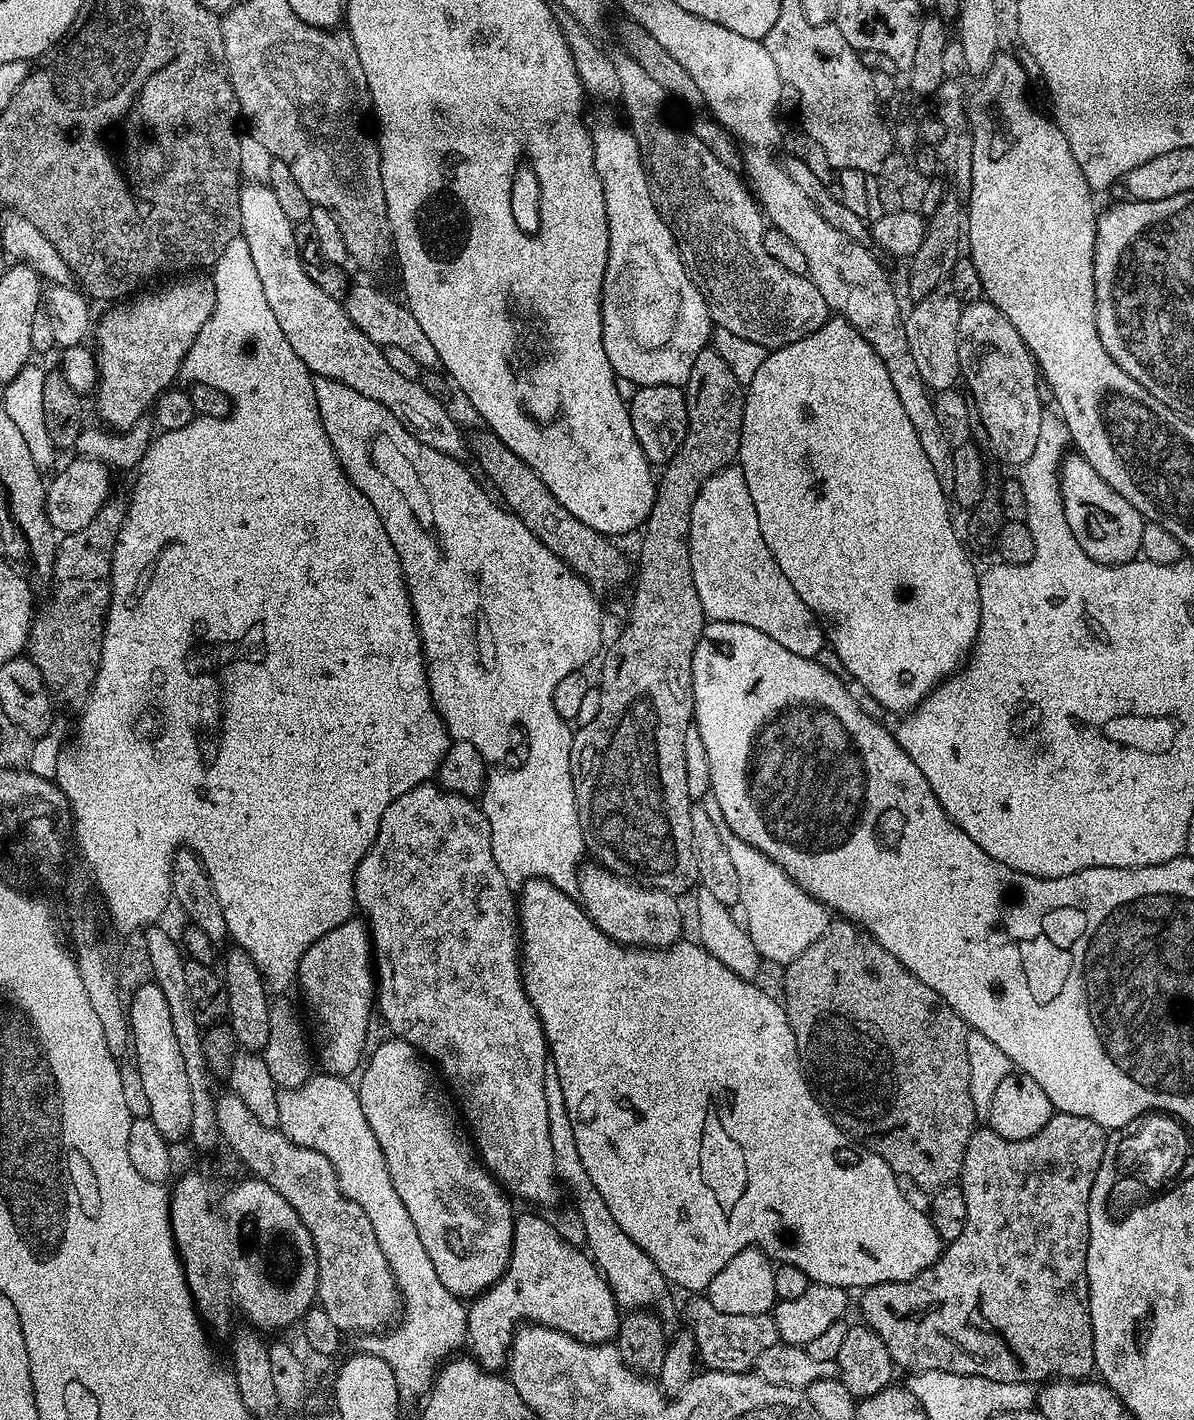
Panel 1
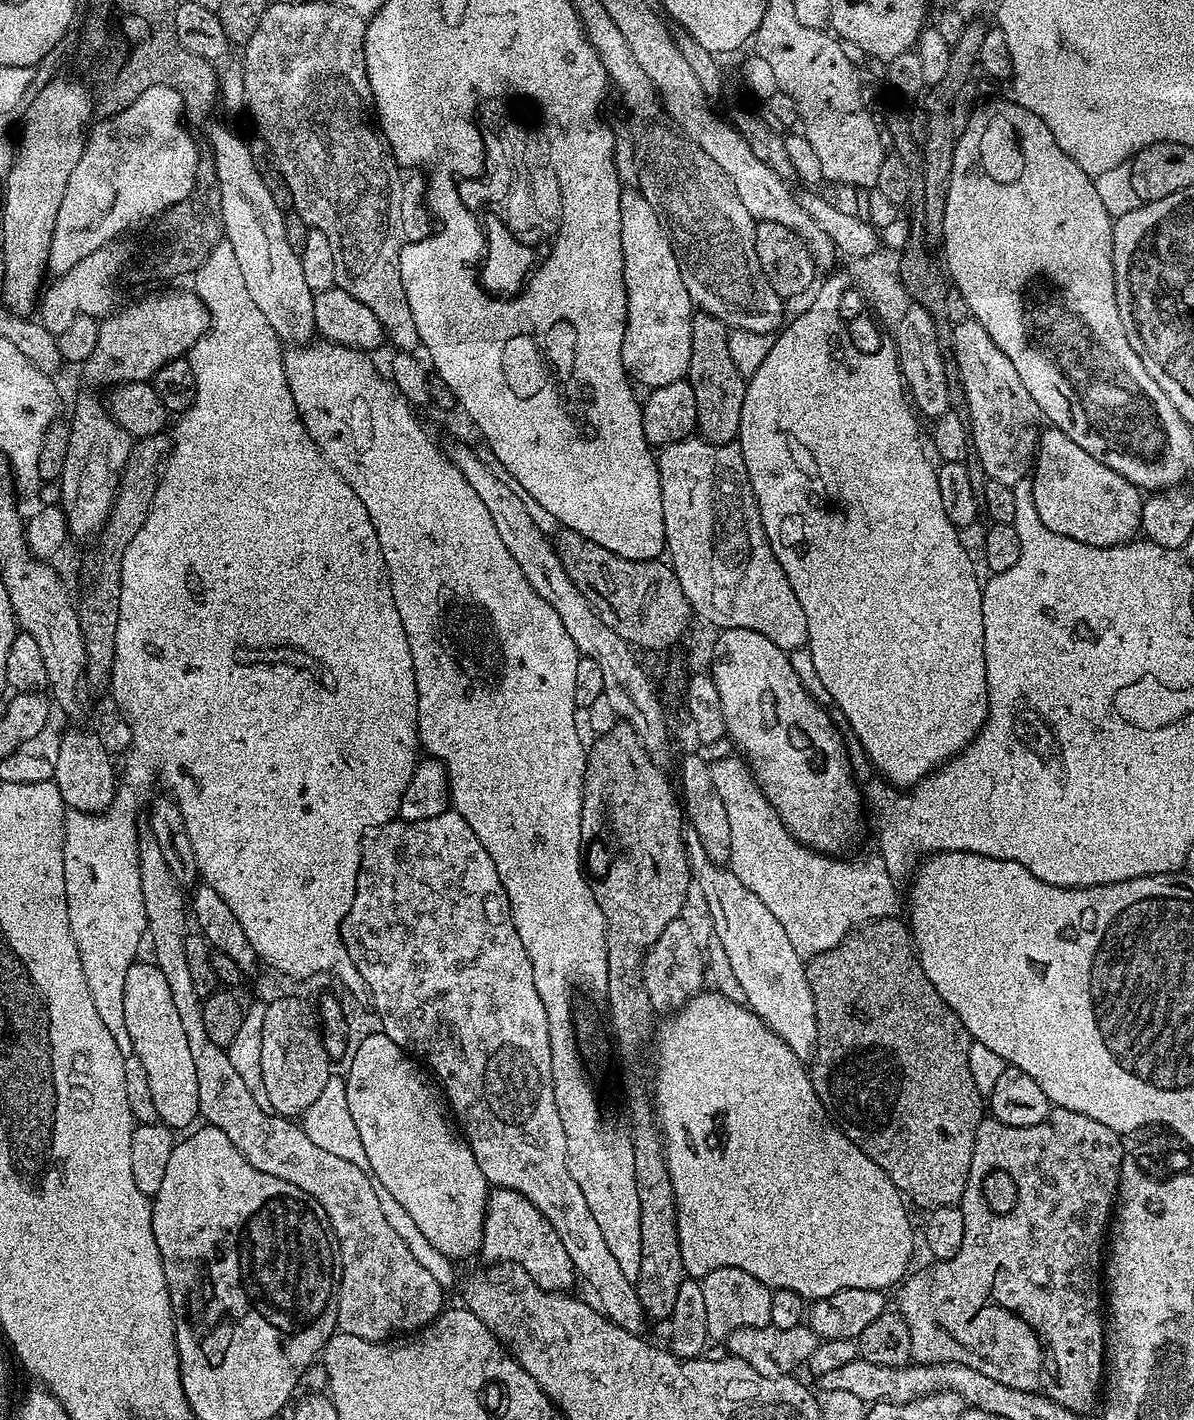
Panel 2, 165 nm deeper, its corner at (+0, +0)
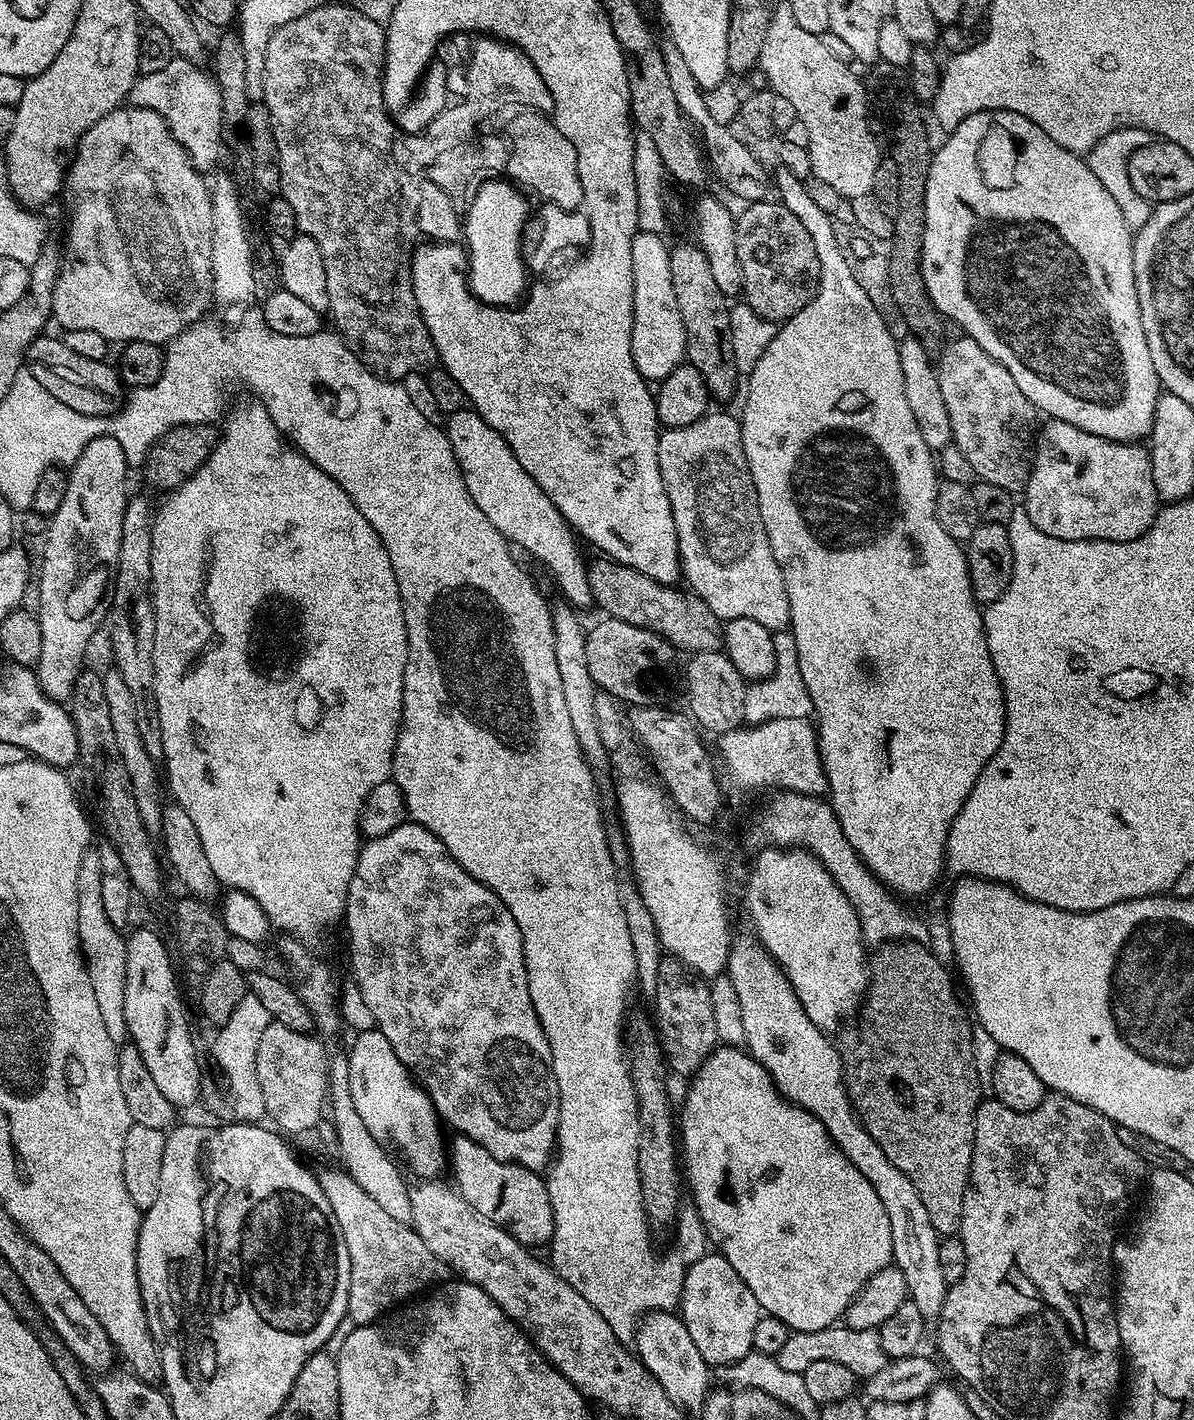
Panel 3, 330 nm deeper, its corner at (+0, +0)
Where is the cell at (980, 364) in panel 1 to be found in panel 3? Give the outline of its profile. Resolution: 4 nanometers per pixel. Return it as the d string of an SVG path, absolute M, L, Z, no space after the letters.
M965 335L945 343L944 350L938 357L936 377L942 390L942 402L946 402L946 414L950 414L952 443L958 446L958 450L962 450L962 454L966 454L970 466L974 466L976 477L994 486L1002 486L1010 493L1019 493L1032 472L1038 413L1030 398L1026 398L1026 394L1018 390L1014 378L1010 378L1010 370L1006 370L1002 362L990 358L990 354L986 354L986 350L978 346L978 342Z

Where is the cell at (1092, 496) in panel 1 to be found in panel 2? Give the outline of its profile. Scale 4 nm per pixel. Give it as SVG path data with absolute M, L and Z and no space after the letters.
M1048 426L1041 431L1036 449L1036 463L1030 476L1034 510L1042 518L1042 526L1074 538L1074 542L1105 548L1127 544L1140 532L1140 519L1145 497L1118 470L1102 466L1062 430Z

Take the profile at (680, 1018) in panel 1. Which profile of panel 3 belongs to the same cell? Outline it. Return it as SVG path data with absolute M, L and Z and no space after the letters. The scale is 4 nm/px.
M717 1046L706 1058L706 1062L691 1077L688 1093L684 1096L684 1105L678 1108L678 1140L682 1145L682 1172L686 1177L686 1188L692 1191L690 1200L696 1205L698 1214L705 1224L711 1247L738 1270L738 1278L750 1286L754 1298L758 1298L761 1309L767 1315L786 1322L792 1332L813 1332L833 1327L843 1317L850 1302L859 1294L864 1284L878 1270L889 1267L892 1259L892 1239L890 1238L890 1218L886 1214L886 1206L882 1206L882 1198L878 1198L878 1190L866 1182L866 1174L842 1154L842 1150L825 1132L822 1122L814 1118L804 1108L791 1104L780 1095L772 1075L763 1068L754 1057L740 1046Z

